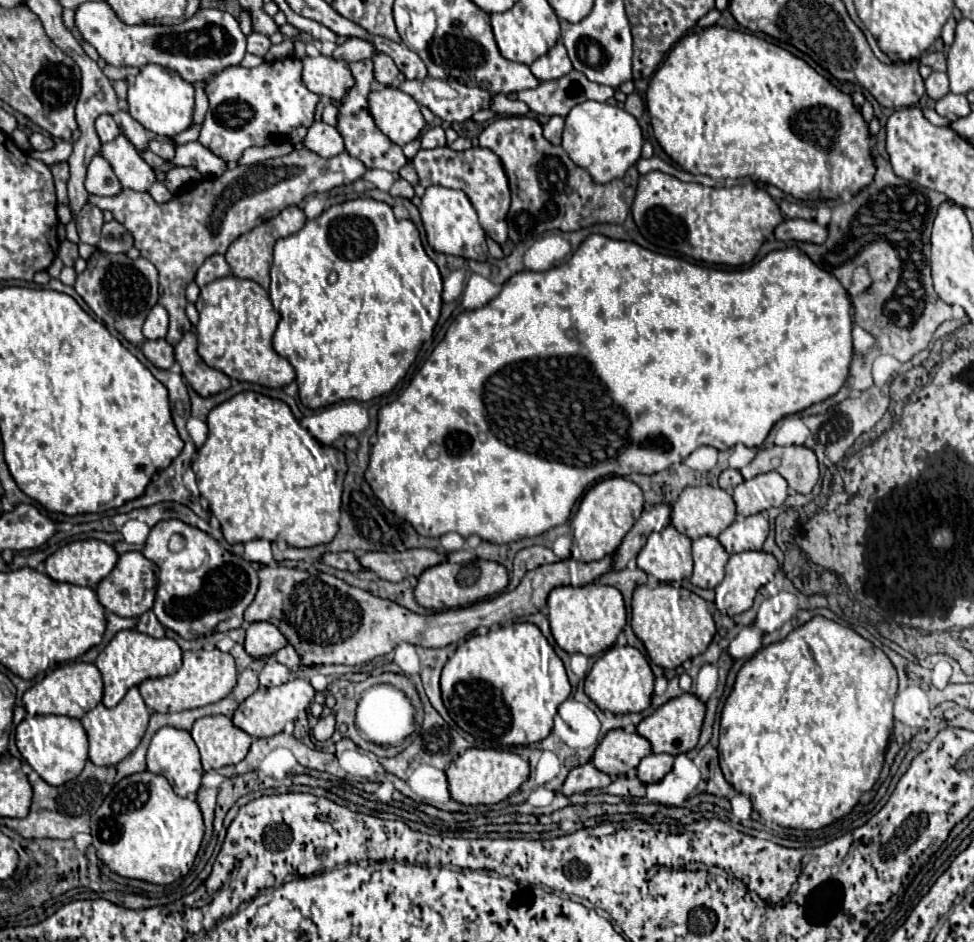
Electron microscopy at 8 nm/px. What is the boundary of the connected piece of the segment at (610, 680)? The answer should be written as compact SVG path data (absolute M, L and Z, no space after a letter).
M611 646L605 654L593 664L591 672L585 678L585 694L601 708L613 714L625 712L643 712L651 704L653 694L653 672L645 656L633 646Z

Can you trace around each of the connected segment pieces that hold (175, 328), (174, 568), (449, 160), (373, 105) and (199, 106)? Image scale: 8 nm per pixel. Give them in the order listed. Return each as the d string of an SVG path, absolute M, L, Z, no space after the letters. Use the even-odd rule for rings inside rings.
M305 148L291 154L265 160L261 164L237 166L223 172L219 178L203 180L193 190L173 196L169 202L157 204L151 194L121 190L115 196L91 196L89 202L101 210L111 210L113 218L121 222L135 238L135 248L159 272L159 304L169 312L167 342L177 344L191 322L185 314L185 288L195 278L197 268L213 254L225 254L229 244L255 226L275 218L285 206L299 204L307 194L325 192L335 186L351 184L365 172L365 166L347 152L321 158Z
M181 520L157 522L151 528L143 554L159 566L153 612L165 628L177 632L185 640L193 640L215 632L223 622L227 628L243 626L243 612L255 598L259 578L257 570L241 556L227 552L211 536ZM173 534L181 534L187 542L181 552L171 552L167 548Z
M449 146L437 148L437 150L419 150L413 166L419 174L419 184L421 186L431 186L431 184L441 184L449 188L463 190L471 204L475 206L479 214L479 222L487 236L491 236L495 242L503 244L507 240L507 212L509 212L509 184L505 178L505 172L501 170L501 162L497 162L495 154L489 154L489 150L469 148L465 152L453 152Z
M385 86L369 94L369 112L377 128L399 146L419 138L425 128L425 120L415 98L393 86Z
M201 80L195 84L195 114L193 114L193 122L201 122L205 118L205 112L209 108L209 102L207 102L207 92L205 92L205 86L207 86L207 80Z

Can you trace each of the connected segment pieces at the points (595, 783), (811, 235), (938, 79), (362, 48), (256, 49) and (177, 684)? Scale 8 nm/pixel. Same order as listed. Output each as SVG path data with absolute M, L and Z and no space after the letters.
M591 762L583 764L583 766L575 766L571 768L561 792L563 794L577 794L577 792L589 792L595 788L605 788L611 784L611 778L603 772L599 772Z
M785 220L777 226L775 238L823 244L827 240L827 228L819 226L815 220Z
M931 72L931 76L925 80L925 86L927 86L927 94L933 100L939 100L945 94L949 94L949 80L945 72Z
M349 38L347 42L343 42L341 46L335 48L333 52L333 58L337 60L347 60L347 62L353 62L353 60L365 60L365 58L373 58L375 54L375 48L369 40L363 40L363 38Z
M251 32L247 36L247 52L255 54L255 56L263 56L267 50L269 50L271 42L265 34L259 34L259 32Z
M217 648L191 650L183 652L183 666L175 674L145 680L139 684L139 692L147 708L153 712L181 712L223 700L233 690L235 680L237 680L237 670L231 654L225 654Z

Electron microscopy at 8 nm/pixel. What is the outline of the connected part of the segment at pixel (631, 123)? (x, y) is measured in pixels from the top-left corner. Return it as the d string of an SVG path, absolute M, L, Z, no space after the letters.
M587 100L583 104L577 104L567 114L561 146L577 166L585 168L591 174L595 182L609 182L621 178L625 170L639 160L643 134L637 120L623 108Z

